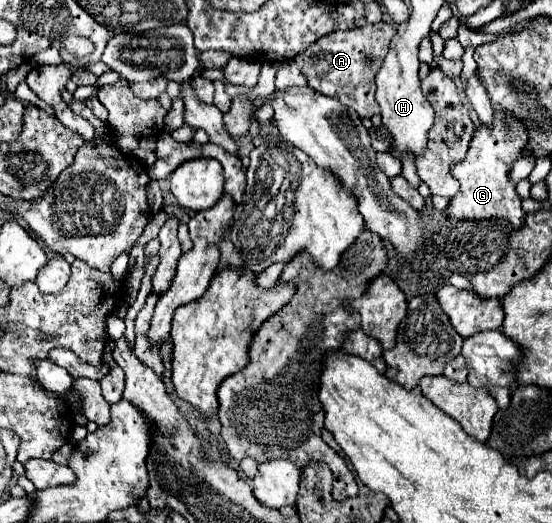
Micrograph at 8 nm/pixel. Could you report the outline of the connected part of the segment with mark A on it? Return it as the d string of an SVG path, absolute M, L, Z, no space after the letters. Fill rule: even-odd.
M385 21L359 29L335 31L315 41L315 45L307 47L303 53L295 55L293 61L299 65L311 89L343 101L343 105L355 109L361 119L373 117L379 113L379 105L375 101L375 73L379 71L379 65L387 55L393 35L395 27ZM365 59L371 59L371 65L367 65Z

